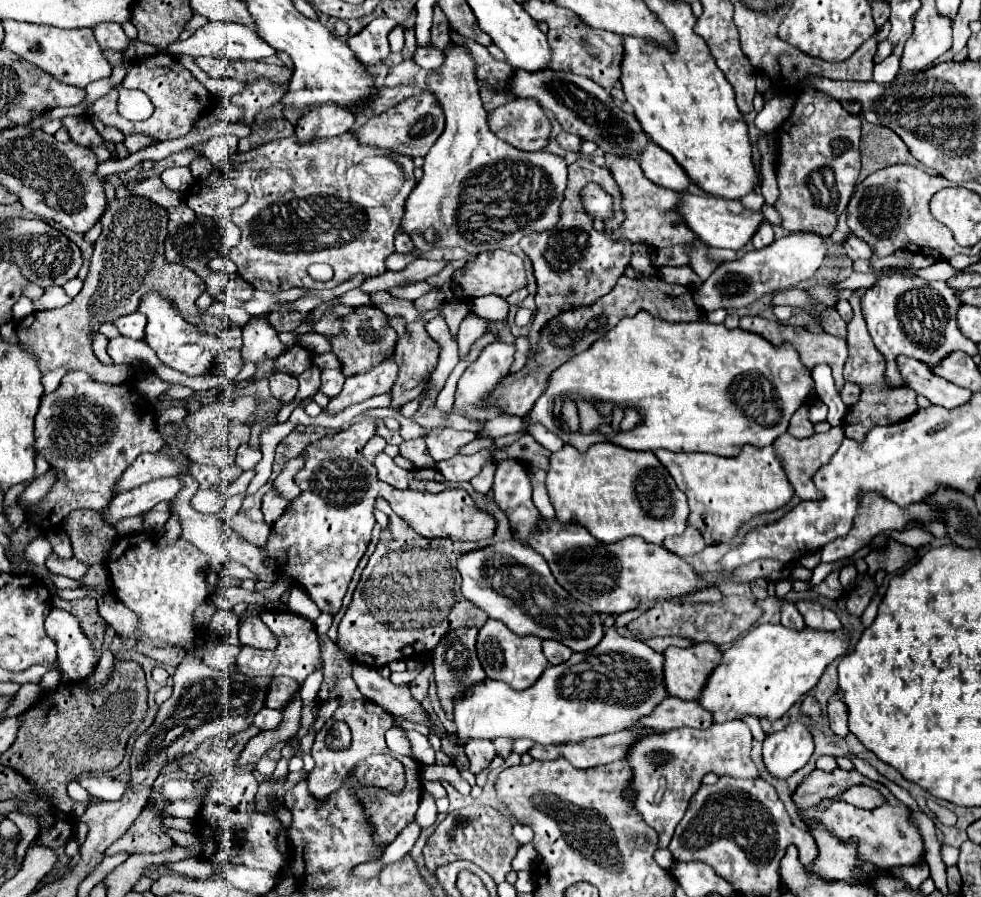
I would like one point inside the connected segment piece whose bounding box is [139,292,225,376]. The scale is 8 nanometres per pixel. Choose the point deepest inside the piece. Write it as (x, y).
(183, 347)

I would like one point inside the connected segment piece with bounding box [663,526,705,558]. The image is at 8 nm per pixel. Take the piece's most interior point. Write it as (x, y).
(686, 544)

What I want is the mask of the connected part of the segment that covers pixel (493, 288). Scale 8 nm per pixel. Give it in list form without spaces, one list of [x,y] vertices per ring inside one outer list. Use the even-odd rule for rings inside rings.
[[[491,250],[491,252],[481,252],[475,260],[469,260],[463,270],[455,272],[455,284],[463,290],[463,298],[479,298],[485,294],[497,294],[501,298],[507,298],[519,288],[527,286],[527,276],[525,276],[525,264],[523,258],[509,250]]]

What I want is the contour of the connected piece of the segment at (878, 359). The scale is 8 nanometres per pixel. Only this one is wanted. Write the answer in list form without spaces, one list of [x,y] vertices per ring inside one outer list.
[[[864,288],[854,290],[852,296],[848,300],[853,308],[853,320],[847,324],[847,342],[849,342],[849,356],[843,368],[843,376],[849,382],[855,382],[861,386],[863,394],[859,398],[859,402],[855,406],[851,406],[843,418],[843,430],[847,438],[855,438],[857,442],[863,442],[867,432],[873,426],[889,426],[889,424],[897,424],[903,422],[903,418],[913,416],[919,406],[917,406],[917,394],[911,388],[903,388],[903,390],[887,390],[887,386],[883,386],[883,354],[879,354],[871,342],[871,338],[867,338],[867,328],[863,326],[863,315],[861,312],[861,297]]]

